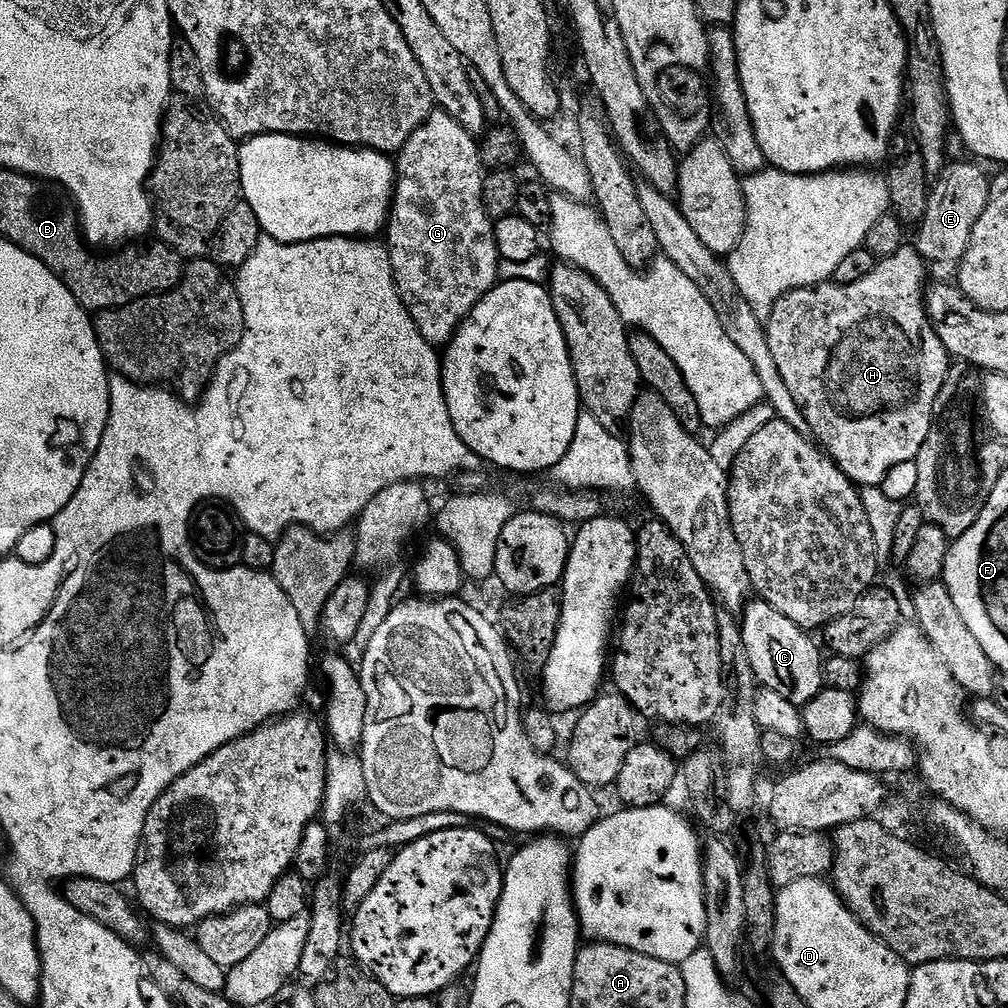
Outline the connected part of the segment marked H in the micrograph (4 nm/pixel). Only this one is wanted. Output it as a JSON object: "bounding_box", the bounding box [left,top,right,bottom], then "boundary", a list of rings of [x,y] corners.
{"bounding_box":[766,246,950,486],"boundary":[[[905,246],[898,250],[896,256],[876,263],[874,270],[870,270],[870,274],[866,274],[866,278],[858,278],[858,282],[849,284],[825,282],[809,288],[790,289],[782,298],[778,298],[778,302],[766,316],[770,354],[774,354],[774,363],[777,364],[778,371],[782,374],[782,382],[786,382],[786,387],[790,389],[794,402],[798,402],[798,406],[804,412],[808,423],[808,432],[814,437],[815,443],[836,461],[836,465],[857,486],[883,485],[886,474],[890,474],[890,470],[894,470],[894,466],[915,460],[917,454],[922,450],[922,442],[926,442],[926,434],[930,434],[932,429],[934,402],[938,398],[938,390],[942,390],[942,382],[946,382],[950,357],[946,346],[942,346],[942,338],[938,338],[938,334],[930,322],[928,311],[924,309],[926,295],[924,268],[926,268],[926,262],[916,252],[915,247]]]}

